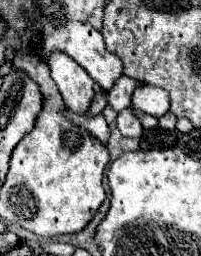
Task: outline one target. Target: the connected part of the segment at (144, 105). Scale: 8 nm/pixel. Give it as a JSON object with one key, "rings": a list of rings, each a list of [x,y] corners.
{"rings":[[[139,86],[133,92],[133,106],[145,114],[161,118],[169,110],[169,96],[161,88],[153,86]]]}

